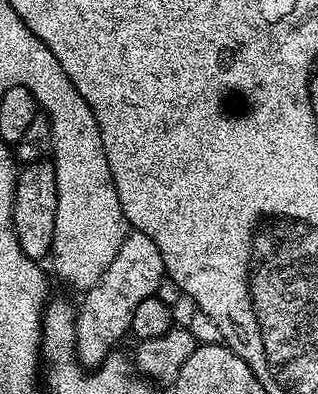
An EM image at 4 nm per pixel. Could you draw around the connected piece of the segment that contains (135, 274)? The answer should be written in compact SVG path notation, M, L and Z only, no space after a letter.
M132 230L122 242L114 262L110 262L110 267L106 269L106 274L94 282L92 288L83 293L84 301L79 301L76 314L76 357L85 366L99 366L117 347L116 343L132 330L132 319L134 310L138 310L138 302L150 298L156 294L158 286L165 280L166 273L162 254L146 234Z

